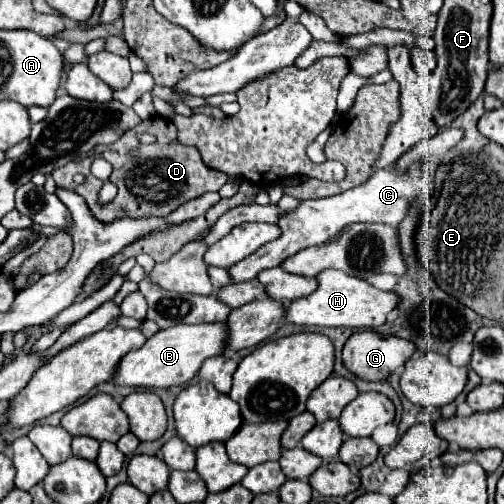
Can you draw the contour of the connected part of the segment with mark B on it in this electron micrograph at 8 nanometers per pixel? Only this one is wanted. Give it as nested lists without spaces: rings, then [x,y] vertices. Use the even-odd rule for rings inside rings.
[[[176,324],[164,330],[158,330],[150,336],[140,350],[126,354],[112,374],[114,384],[118,386],[136,386],[136,388],[170,388],[188,382],[200,370],[202,362],[210,356],[222,354],[224,344],[224,324]]]

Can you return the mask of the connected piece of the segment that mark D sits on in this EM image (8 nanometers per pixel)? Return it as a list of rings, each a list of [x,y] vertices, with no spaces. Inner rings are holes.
[[[160,116],[142,120],[136,128],[128,130],[124,134],[124,138],[120,138],[120,142],[114,142],[114,144],[108,144],[108,146],[98,146],[94,152],[98,152],[98,156],[106,158],[114,168],[112,176],[110,176],[110,182],[114,182],[118,186],[118,196],[112,202],[108,202],[108,204],[98,202],[98,192],[102,188],[102,180],[98,180],[96,176],[90,174],[92,158],[86,158],[86,160],[80,160],[80,162],[72,160],[66,166],[56,168],[52,172],[52,178],[54,178],[56,186],[70,188],[70,190],[78,192],[86,200],[92,214],[102,222],[112,222],[112,220],[122,218],[122,216],[144,216],[144,214],[164,216],[164,214],[176,210],[176,206],[180,206],[180,204],[184,204],[192,198],[198,198],[200,194],[218,192],[226,184],[226,174],[210,170],[208,166],[204,166],[204,162],[200,158],[200,152],[194,146],[180,144],[176,140],[176,126],[170,120],[164,120]],[[138,132],[148,132],[148,134],[156,136],[156,142],[154,144],[138,142],[138,138],[136,138]],[[134,146],[140,146],[140,158],[128,160],[126,150],[130,150]],[[76,172],[86,176],[84,184],[76,184],[72,180],[72,176]]]

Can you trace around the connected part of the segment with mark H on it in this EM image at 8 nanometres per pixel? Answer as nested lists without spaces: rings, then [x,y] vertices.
[[[322,270],[316,276],[318,288],[306,296],[292,300],[286,306],[284,320],[298,326],[348,326],[348,328],[374,328],[388,320],[388,314],[396,308],[398,296],[394,292],[382,292],[370,286],[362,278],[348,276],[340,270]]]

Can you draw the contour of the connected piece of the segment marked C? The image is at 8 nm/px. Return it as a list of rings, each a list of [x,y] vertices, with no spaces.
[[[426,160],[424,162],[424,176],[418,180],[410,180],[406,174],[396,172],[394,168],[382,168],[382,170],[376,170],[366,184],[356,186],[348,192],[342,192],[342,194],[336,194],[330,198],[320,198],[320,200],[302,200],[298,204],[298,208],[280,214],[278,226],[280,226],[282,234],[276,240],[264,244],[260,250],[256,250],[254,254],[250,254],[248,258],[240,260],[236,266],[230,268],[232,282],[246,282],[246,280],[256,278],[256,274],[260,270],[280,266],[288,256],[292,256],[292,254],[296,254],[308,246],[328,242],[348,224],[380,222],[380,224],[398,226],[400,220],[406,216],[406,208],[410,206],[410,202],[414,198],[418,198],[422,202],[428,202],[428,200],[432,202],[436,168],[438,168],[438,162]]]

